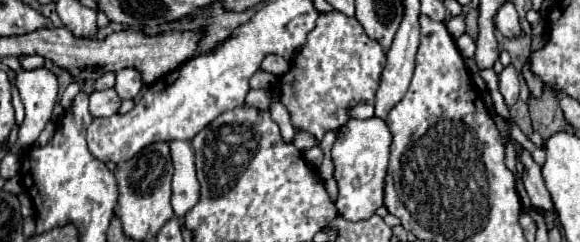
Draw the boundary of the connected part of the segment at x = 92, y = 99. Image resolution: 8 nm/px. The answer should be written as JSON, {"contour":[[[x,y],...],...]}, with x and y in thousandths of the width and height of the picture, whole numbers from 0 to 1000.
{"contour":[[[181,368],[181,376],[160,376],[153,393],[153,467],[160,483],[191,483],[202,467],[209,417],[198,384],[198,368]]]}

